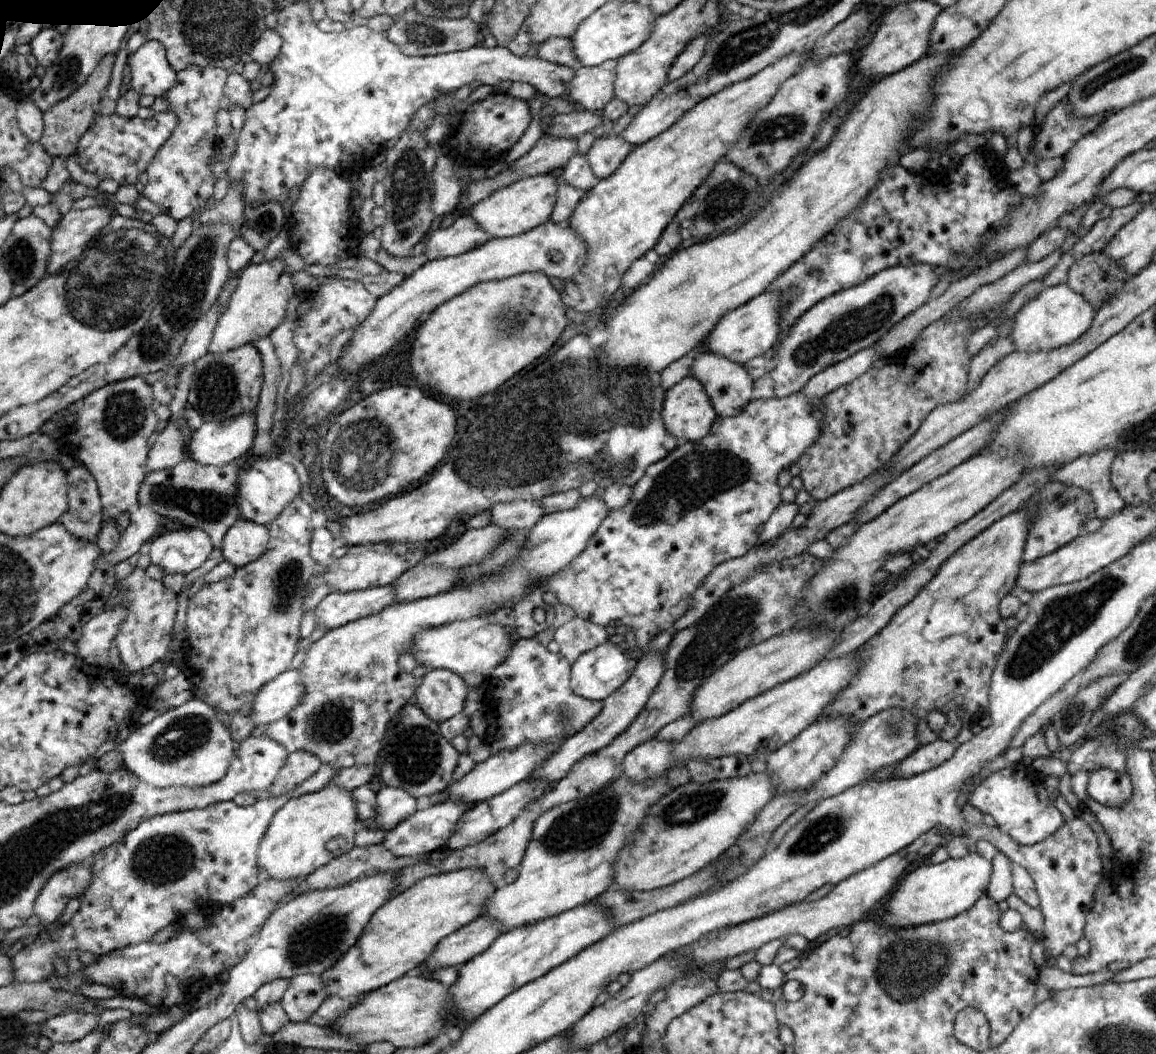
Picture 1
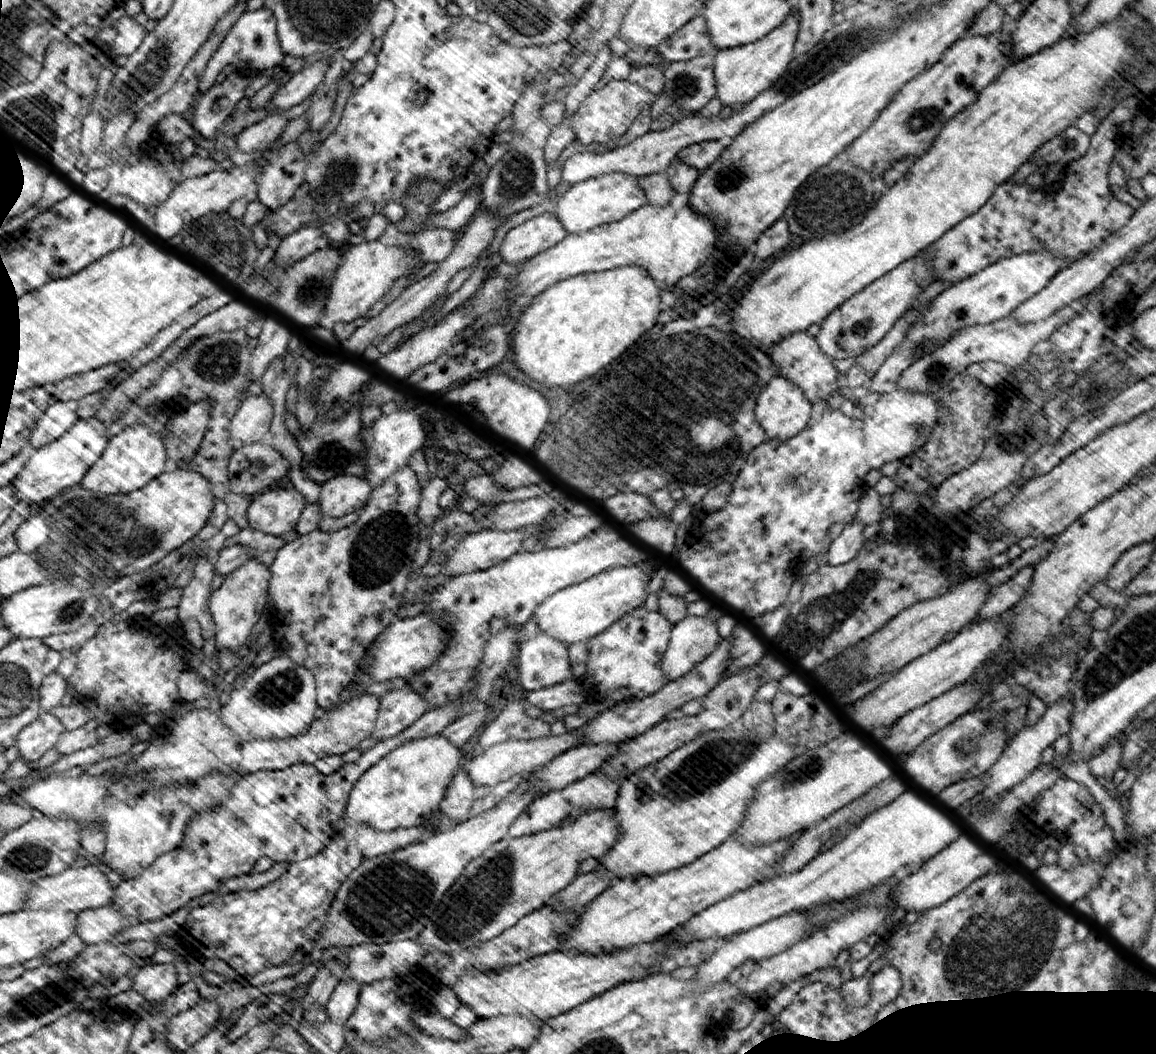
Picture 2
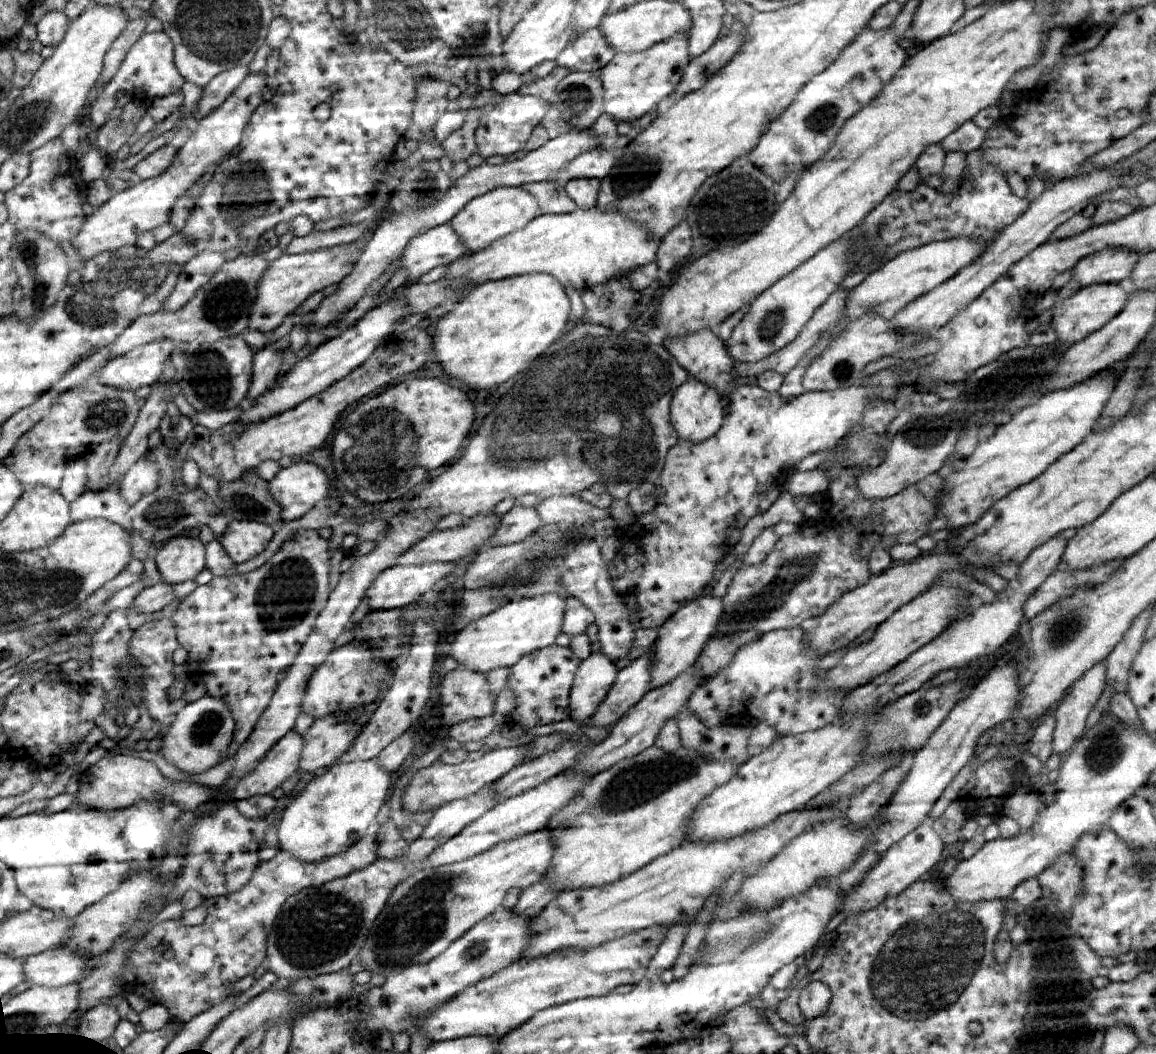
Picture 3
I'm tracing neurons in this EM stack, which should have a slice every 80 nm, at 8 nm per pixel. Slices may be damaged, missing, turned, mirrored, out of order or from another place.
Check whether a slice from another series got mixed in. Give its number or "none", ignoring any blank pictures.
none

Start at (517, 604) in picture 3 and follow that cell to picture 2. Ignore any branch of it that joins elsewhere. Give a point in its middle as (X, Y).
(591, 608)

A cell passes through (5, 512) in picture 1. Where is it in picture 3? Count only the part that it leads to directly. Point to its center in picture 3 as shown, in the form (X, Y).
(42, 516)

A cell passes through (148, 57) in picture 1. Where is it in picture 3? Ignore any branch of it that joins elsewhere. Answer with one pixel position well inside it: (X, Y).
(150, 72)

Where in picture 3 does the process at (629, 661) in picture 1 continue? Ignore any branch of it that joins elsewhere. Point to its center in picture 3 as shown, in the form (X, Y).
(598, 674)

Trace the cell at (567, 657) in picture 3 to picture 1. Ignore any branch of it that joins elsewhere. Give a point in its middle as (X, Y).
(531, 700)

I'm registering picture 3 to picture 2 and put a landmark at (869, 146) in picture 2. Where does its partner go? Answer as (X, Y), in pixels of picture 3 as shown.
(764, 149)

